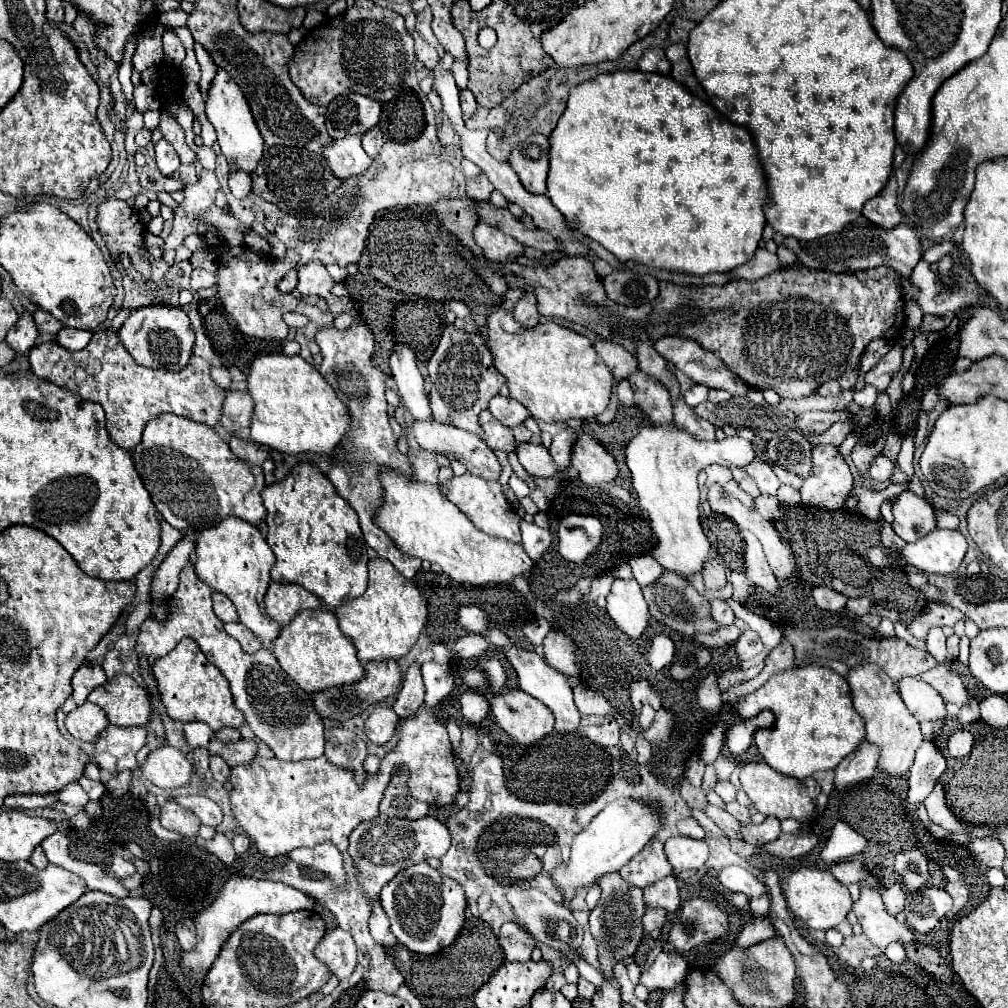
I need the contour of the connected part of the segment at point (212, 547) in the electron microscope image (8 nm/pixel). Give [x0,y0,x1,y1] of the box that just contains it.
[192,516,280,648]

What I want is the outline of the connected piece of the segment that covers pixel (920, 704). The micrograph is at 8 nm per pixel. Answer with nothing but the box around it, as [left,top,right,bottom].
[898,678,946,722]

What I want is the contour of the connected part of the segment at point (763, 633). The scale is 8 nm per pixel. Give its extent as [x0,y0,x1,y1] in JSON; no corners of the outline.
[728,600,782,649]

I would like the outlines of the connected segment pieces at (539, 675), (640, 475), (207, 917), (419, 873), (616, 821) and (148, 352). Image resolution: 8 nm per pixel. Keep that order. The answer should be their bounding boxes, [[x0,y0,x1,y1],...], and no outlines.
[[504,646,582,734],[626,426,754,576],[180,876,314,988],[380,862,466,954],[552,800,660,900],[118,306,194,372]]

